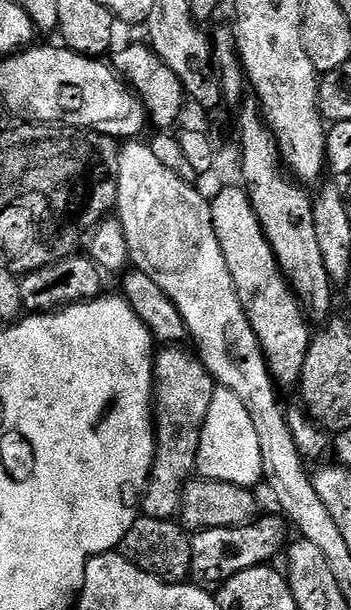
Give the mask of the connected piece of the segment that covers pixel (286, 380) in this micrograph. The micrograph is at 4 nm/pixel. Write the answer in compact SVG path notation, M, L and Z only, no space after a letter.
M236 185L236 187L224 187L216 196L211 196L210 206L212 208L212 224L214 225L214 233L218 237L218 245L222 245L222 257L226 257L226 269L230 269L230 277L234 281L234 289L238 293L238 301L242 305L242 309L246 313L246 317L250 321L250 325L254 329L254 333L258 337L260 347L264 350L264 360L268 362L268 371L272 378L276 380L281 388L292 387L295 388L302 377L302 365L306 365L306 353L308 352L308 344L310 342L310 328L309 320L306 318L304 308L301 307L299 301L296 300L296 294L292 292L288 282L285 281L284 275L280 272L280 266L276 260L274 249L270 249L270 245L266 241L266 233L262 233L262 225L258 221L258 217L254 213L254 209L250 205L248 195L245 193L243 186Z

